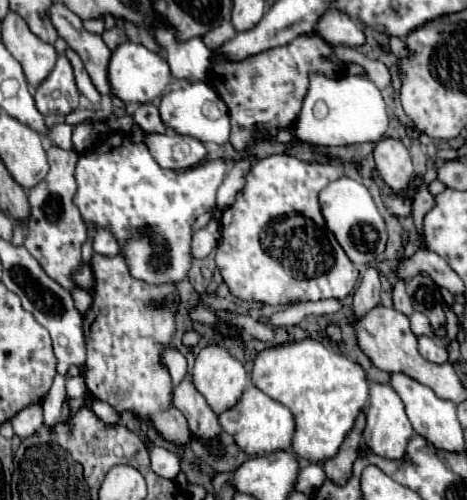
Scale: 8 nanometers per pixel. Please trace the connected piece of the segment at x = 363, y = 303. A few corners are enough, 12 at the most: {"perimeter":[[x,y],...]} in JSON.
{"perimeter":[[374,267],[362,275],[352,297],[358,321],[380,301],[380,275]]}

